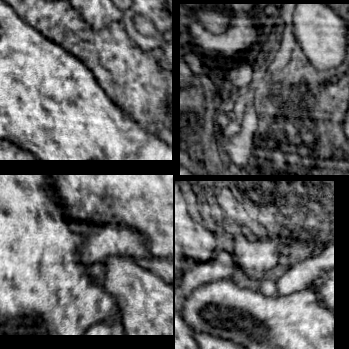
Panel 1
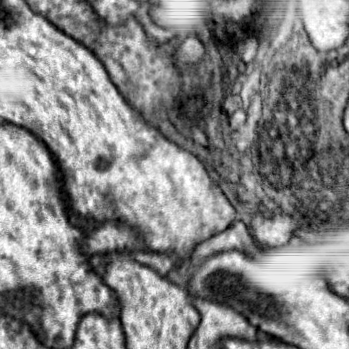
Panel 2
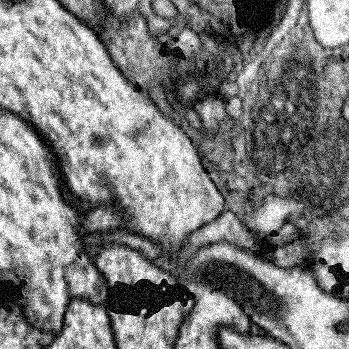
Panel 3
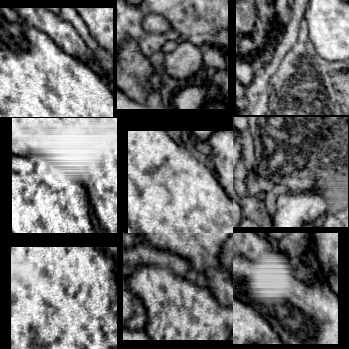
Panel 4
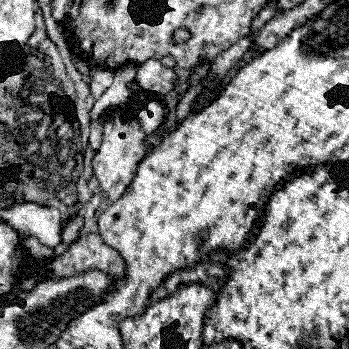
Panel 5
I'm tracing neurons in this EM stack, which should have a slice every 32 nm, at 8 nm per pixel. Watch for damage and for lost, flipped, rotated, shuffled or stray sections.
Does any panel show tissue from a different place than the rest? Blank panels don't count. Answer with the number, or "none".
none

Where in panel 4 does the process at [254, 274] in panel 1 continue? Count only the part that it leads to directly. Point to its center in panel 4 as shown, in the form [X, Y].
[292, 211]

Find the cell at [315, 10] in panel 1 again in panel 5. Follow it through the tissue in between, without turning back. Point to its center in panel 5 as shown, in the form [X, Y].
[5, 22]

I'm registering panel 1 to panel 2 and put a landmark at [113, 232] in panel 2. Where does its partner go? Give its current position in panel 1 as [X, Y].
[114, 237]

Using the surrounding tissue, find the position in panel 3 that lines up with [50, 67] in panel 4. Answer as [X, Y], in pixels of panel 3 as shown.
[50, 23]

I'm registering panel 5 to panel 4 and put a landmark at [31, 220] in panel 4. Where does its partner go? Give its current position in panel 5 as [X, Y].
[328, 229]

